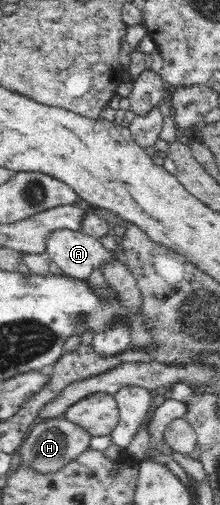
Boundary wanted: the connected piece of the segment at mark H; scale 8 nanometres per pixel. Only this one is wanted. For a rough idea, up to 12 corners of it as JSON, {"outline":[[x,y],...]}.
{"outline":[[62,417],[36,421],[20,464],[55,473],[89,449],[90,433]]}

